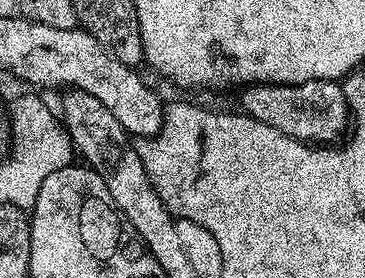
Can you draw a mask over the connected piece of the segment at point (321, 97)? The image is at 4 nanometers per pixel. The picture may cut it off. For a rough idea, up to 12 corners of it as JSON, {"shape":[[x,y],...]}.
{"shape":[[333,79],[255,83],[251,115],[289,137],[331,145],[349,127]]}

